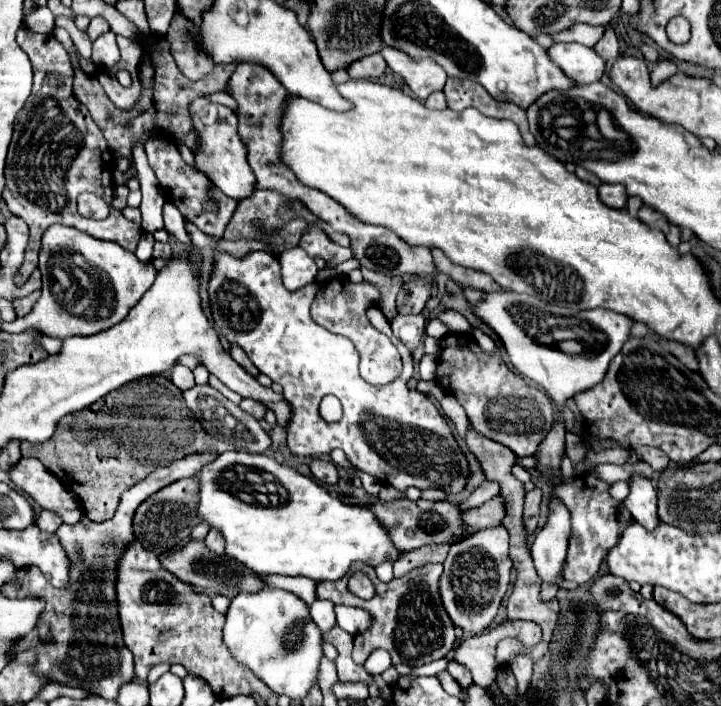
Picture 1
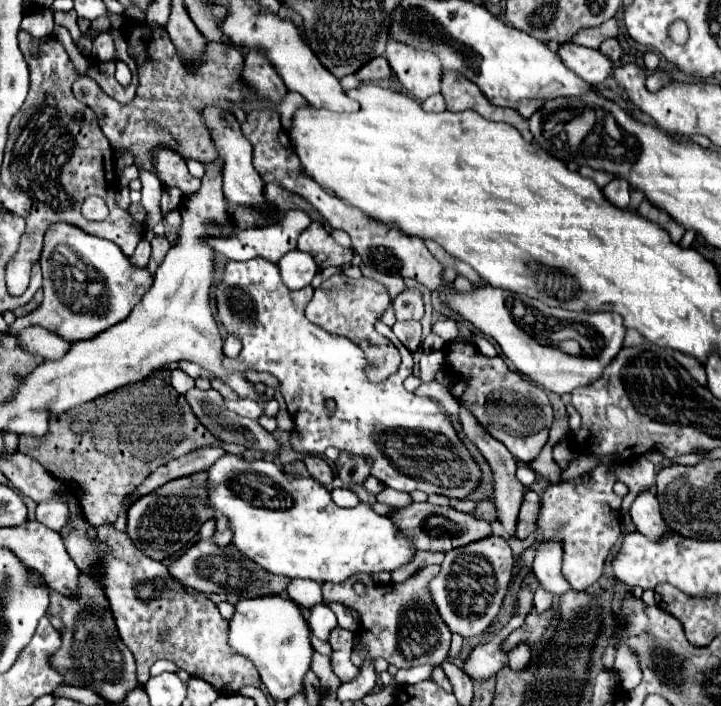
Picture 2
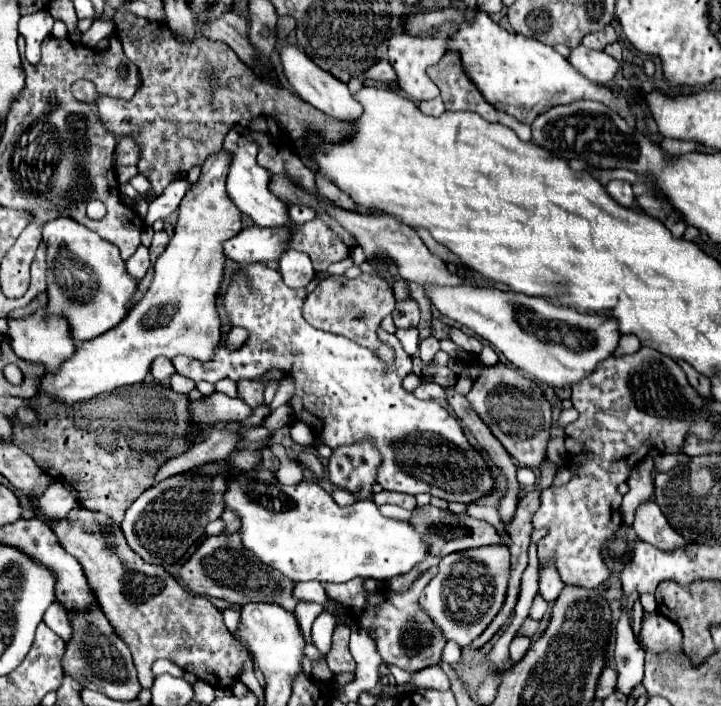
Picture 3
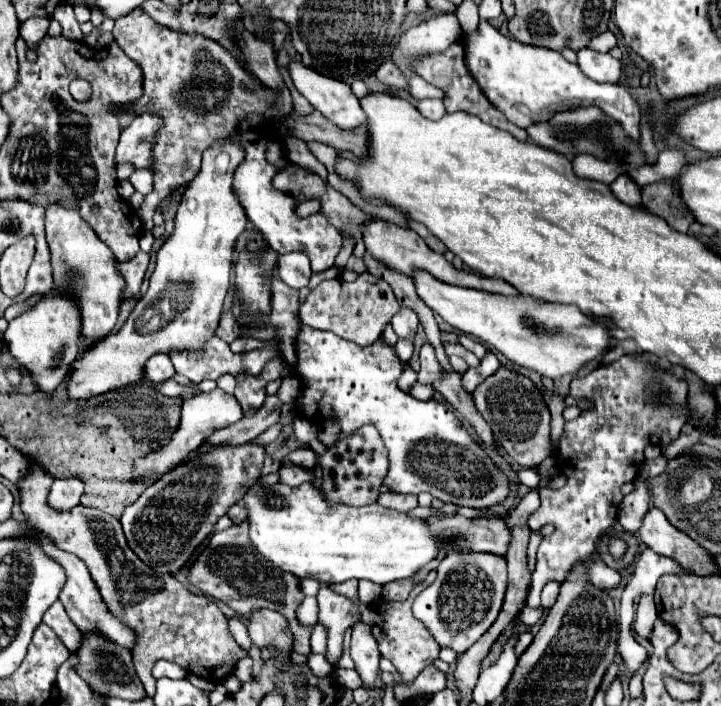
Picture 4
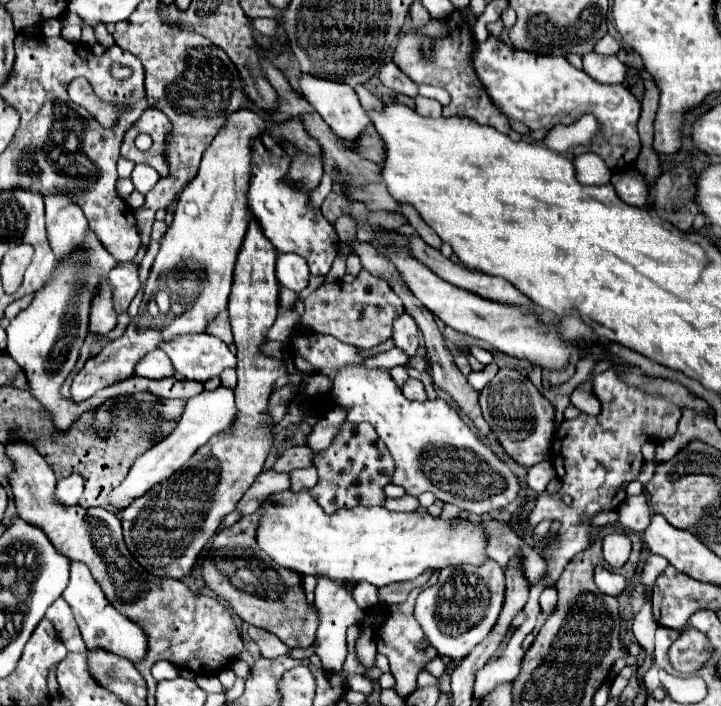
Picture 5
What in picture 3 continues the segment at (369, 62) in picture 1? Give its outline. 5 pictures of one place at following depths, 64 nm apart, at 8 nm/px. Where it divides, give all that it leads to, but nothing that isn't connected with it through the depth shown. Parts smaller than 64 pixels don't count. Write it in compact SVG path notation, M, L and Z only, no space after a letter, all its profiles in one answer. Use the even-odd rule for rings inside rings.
M382 60L378 64L374 64L368 72L366 72L366 78L372 78L372 80L380 80L380 82L386 82L386 84L396 84L396 72L394 68L390 66L388 60Z

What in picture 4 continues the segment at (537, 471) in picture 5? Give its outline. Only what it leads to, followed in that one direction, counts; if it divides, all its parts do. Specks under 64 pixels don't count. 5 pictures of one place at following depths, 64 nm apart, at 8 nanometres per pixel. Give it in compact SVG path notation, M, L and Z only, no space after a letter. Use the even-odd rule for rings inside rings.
M522 468L520 472L518 472L518 476L520 476L520 482L524 484L524 486L528 486L528 488L538 488L540 486L540 474L536 472L536 470L526 470L526 468Z

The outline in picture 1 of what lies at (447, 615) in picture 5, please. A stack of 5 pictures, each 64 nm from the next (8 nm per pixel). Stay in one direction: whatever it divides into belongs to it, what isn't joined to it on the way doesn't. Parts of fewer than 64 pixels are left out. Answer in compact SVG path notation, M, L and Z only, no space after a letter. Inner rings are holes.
M502 526L480 530L466 540L452 544L440 576L440 600L452 624L472 636L484 632L496 618L510 584L510 572L512 560L508 554L508 532Z

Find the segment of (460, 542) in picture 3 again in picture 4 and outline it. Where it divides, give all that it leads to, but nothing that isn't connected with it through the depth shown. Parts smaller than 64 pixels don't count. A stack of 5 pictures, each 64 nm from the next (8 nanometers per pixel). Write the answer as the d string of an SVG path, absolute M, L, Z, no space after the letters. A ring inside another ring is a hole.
M434 510L434 516L428 518L428 524L434 534L444 540L460 540L474 552L492 552L496 556L506 556L510 546L510 528L502 518L464 518L464 516L446 516Z

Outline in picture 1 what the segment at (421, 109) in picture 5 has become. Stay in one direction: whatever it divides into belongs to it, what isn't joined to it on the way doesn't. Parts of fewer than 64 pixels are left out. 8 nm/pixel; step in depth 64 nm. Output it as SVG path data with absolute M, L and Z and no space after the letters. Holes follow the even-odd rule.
M434 92L426 98L424 102L426 108L434 108L434 110L444 110L446 108L446 98L444 98L444 92Z

